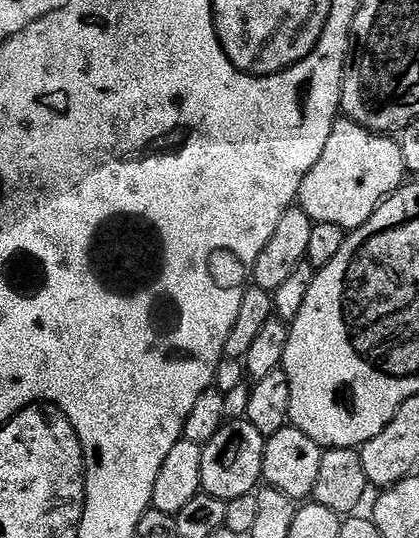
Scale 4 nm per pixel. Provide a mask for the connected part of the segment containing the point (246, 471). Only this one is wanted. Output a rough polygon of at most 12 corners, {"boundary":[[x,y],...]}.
{"boundary":[[249,420],[202,448],[201,488],[220,501],[262,484],[265,439]]}

